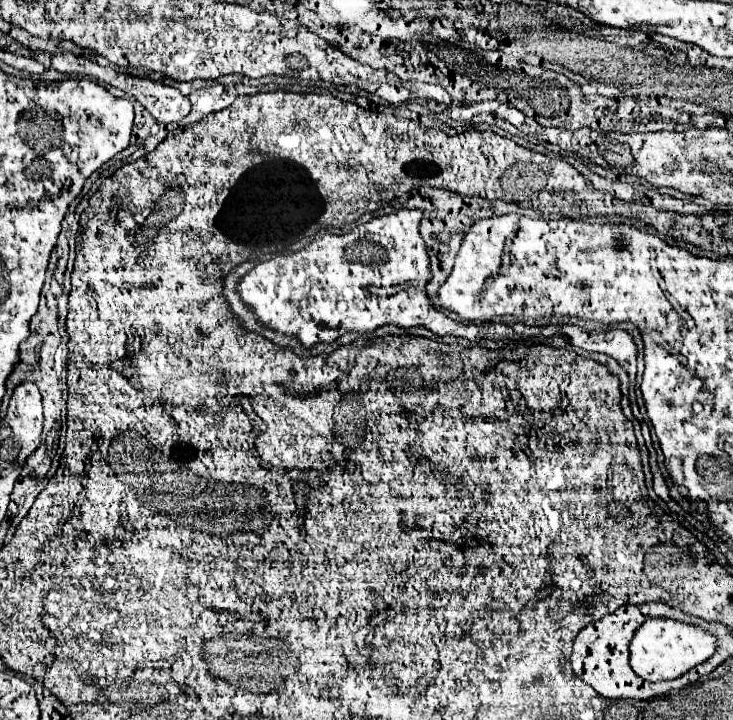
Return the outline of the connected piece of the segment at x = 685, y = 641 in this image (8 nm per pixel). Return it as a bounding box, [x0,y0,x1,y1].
[629,618,717,682]

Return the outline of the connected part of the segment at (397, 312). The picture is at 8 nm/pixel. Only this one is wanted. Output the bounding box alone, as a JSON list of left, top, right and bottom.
[237,210,469,346]

